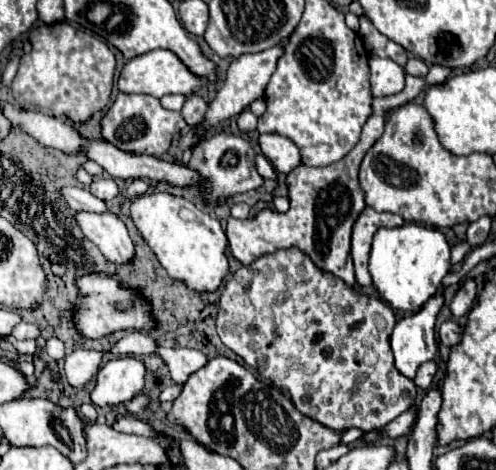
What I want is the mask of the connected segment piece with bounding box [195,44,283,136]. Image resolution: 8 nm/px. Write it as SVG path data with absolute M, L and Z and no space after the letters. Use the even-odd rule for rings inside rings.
M283 44L275 46L275 48L269 48L265 52L259 52L259 54L241 54L237 56L231 64L229 64L229 70L227 70L227 78L221 86L221 90L217 92L215 100L209 104L207 108L207 114L203 118L203 122L199 124L197 128L197 136L203 136L211 126L223 122L225 118L233 118L233 116L239 116L253 100L257 98L263 98L263 92L265 92L265 86L277 66L277 58L283 54Z

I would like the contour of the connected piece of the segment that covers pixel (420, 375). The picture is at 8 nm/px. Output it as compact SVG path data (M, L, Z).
M427 360L425 364L421 364L421 368L417 370L417 376L415 376L415 384L423 390L429 390L431 384L433 384L433 376L437 372L437 364L433 360Z

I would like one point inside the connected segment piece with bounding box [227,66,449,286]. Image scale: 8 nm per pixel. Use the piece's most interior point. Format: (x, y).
(325, 202)

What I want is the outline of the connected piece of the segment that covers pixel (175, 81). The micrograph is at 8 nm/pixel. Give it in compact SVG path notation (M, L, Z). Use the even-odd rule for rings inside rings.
M153 50L147 54L141 54L133 60L129 60L123 70L121 78L117 82L117 88L127 94L151 94L155 98L161 98L165 94L195 94L205 84L205 78L193 74L175 52L169 50Z

